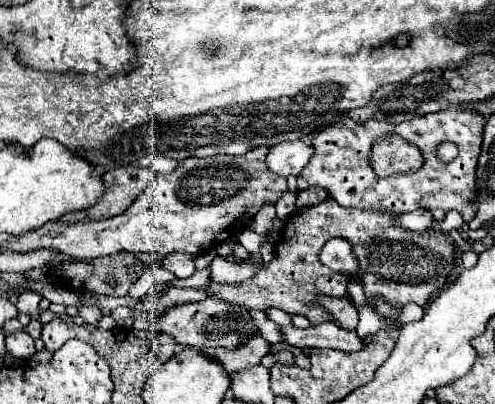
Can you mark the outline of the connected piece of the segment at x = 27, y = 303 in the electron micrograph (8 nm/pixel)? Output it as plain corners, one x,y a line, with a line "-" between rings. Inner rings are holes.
24,291
18,297
18,311
32,315
34,311
38,311
38,303
40,301
42,301
40,293
36,293
36,291

